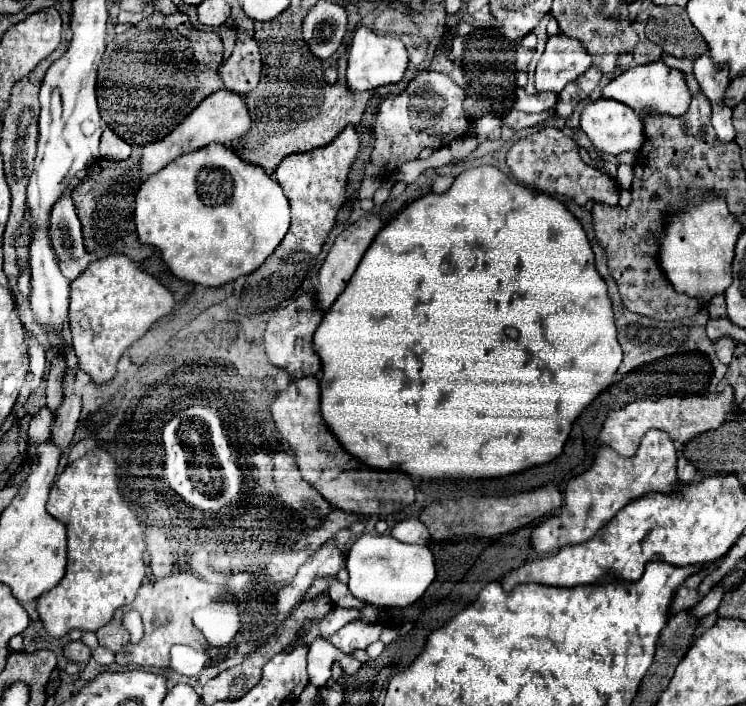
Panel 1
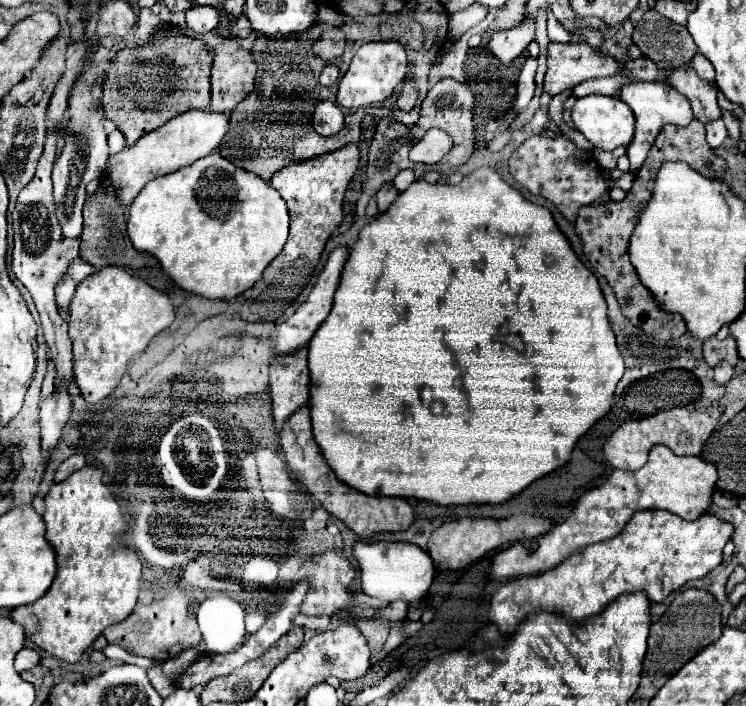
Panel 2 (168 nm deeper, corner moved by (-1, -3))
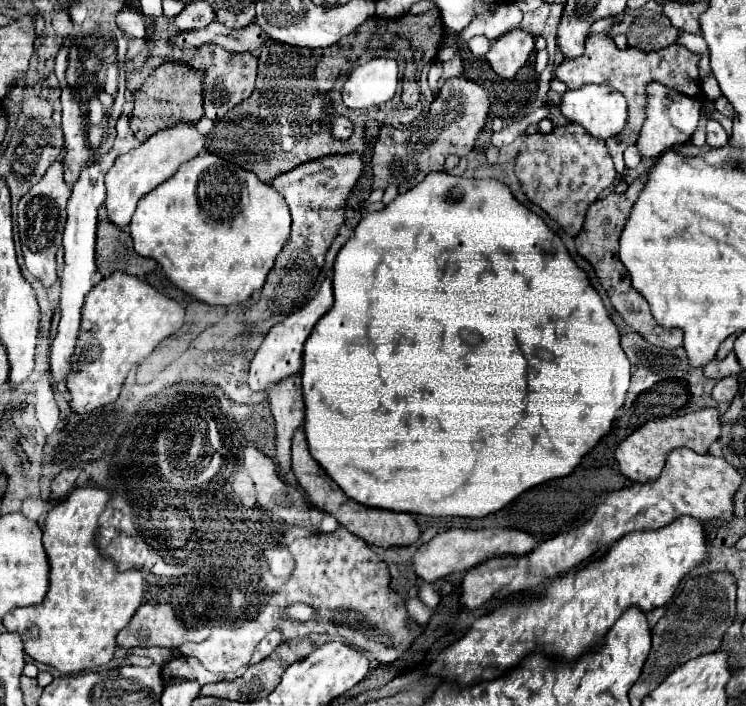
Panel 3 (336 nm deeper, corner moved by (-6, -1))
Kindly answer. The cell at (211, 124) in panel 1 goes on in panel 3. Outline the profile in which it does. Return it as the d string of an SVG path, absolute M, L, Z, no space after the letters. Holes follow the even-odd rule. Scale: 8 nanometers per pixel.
M179 122L179 126L171 126L167 130L161 130L159 134L153 134L139 148L133 148L127 154L117 156L115 164L105 176L105 186L107 186L105 206L107 206L107 214L111 222L115 222L119 228L127 226L131 222L131 216L135 212L139 198L151 192L155 186L165 182L167 178L171 178L183 162L189 162L191 158L199 156L205 150L205 142L205 136L199 134L195 124Z

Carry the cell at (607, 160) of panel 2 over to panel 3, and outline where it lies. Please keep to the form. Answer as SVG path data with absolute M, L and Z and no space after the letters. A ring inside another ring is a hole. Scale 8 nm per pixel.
M591 34L585 42L585 52L579 58L565 58L557 68L555 68L555 78L559 78L561 82L567 84L569 90L579 88L587 82L591 84L611 84L615 90L619 90L629 104L629 120L627 126L623 130L623 134L609 138L605 142L613 162L615 162L615 170L617 174L623 174L625 170L625 162L623 162L623 150L631 144L635 144L641 124L643 124L643 116L645 116L645 84L647 82L661 82L669 88L675 88L687 96L699 96L701 88L699 88L699 70L697 70L697 62L699 56L689 52L685 46L681 44L671 44L665 50L659 52L643 52L637 48L627 48L627 50L619 50L615 46L615 42L607 36L607 34Z

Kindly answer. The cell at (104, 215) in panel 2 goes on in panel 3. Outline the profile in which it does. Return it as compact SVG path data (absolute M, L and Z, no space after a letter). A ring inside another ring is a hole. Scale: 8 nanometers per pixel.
M105 206L99 208L99 224L97 224L97 268L107 278L113 272L129 272L133 276L143 278L145 274L157 268L155 260L143 258L135 254L131 234L115 226L107 218Z

